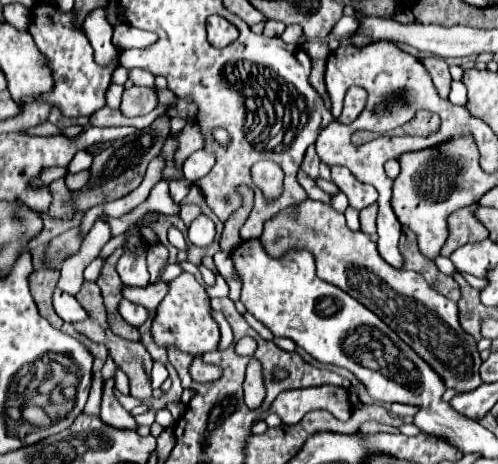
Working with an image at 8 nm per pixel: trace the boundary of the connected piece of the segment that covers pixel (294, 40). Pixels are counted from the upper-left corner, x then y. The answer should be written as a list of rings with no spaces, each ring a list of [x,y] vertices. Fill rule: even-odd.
[[[288,25],[286,31],[282,33],[282,41],[288,45],[300,45],[300,35],[302,35],[302,31],[298,25]]]

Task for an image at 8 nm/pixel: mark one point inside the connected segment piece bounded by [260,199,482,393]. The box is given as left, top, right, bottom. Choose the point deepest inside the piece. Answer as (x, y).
(425, 319)

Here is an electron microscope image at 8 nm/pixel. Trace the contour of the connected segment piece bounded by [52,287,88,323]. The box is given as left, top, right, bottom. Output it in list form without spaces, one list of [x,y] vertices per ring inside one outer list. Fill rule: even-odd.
[[[54,289],[54,295],[52,295],[52,301],[54,301],[54,309],[56,313],[68,321],[68,323],[76,323],[76,321],[82,321],[88,313],[84,313],[84,309],[80,307],[80,303],[76,301],[74,295],[62,291],[62,289]]]

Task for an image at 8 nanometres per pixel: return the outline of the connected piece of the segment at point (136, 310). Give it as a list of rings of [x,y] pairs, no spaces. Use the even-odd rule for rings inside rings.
[[[126,299],[120,301],[118,313],[120,313],[130,325],[134,325],[134,327],[140,327],[140,325],[148,319],[148,311],[146,311],[142,305],[136,305],[136,303],[126,301]]]

